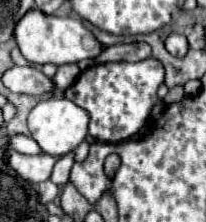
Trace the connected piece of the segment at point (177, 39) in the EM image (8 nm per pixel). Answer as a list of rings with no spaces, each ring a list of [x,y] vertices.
[[[170,35],[166,39],[166,49],[174,55],[174,57],[184,57],[188,53],[188,43],[182,35]]]

